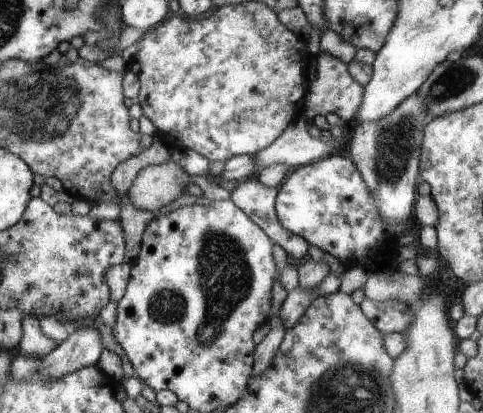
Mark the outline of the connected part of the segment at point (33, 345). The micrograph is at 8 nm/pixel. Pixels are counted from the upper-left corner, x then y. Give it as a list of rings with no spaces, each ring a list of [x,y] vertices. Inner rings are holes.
[[[21,314],[21,336],[16,350],[22,355],[42,357],[56,348],[58,342],[44,335],[39,329],[39,319],[31,314]]]

